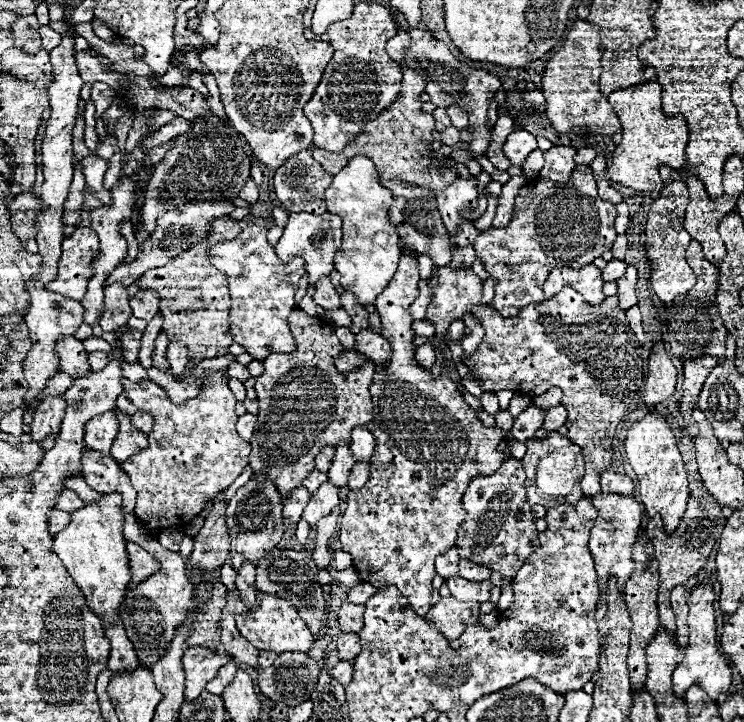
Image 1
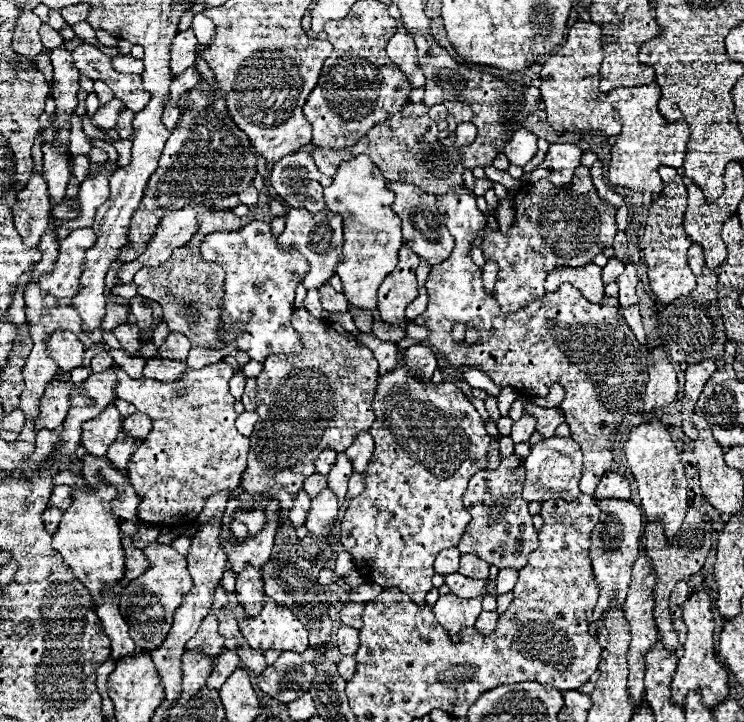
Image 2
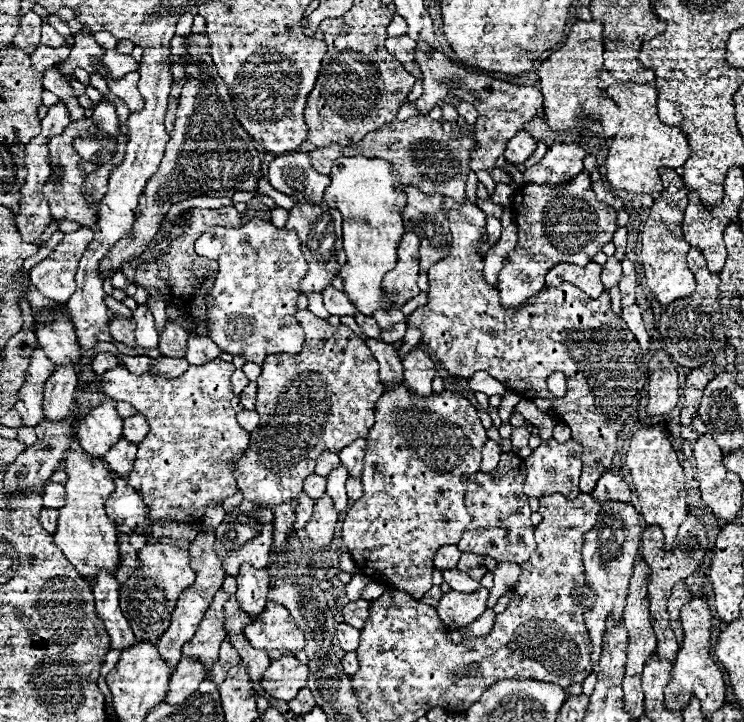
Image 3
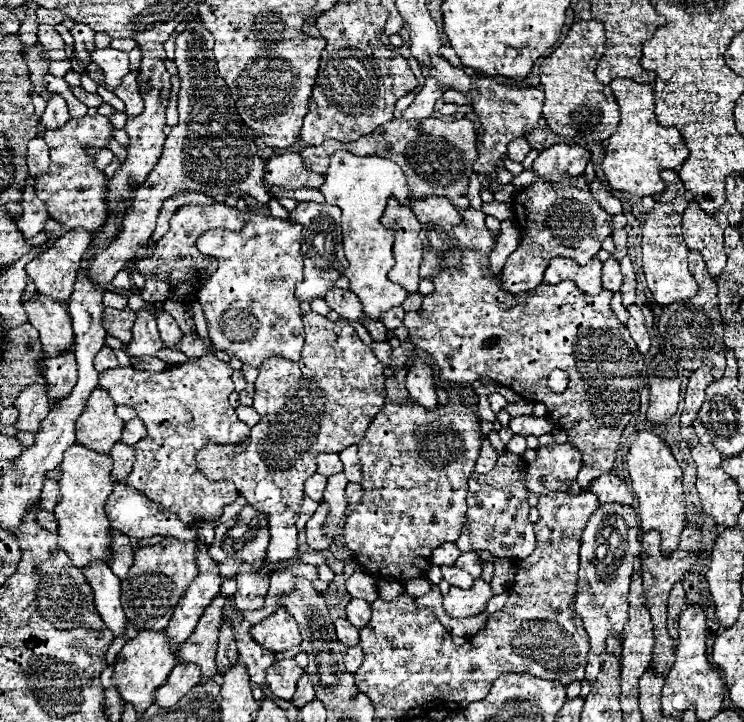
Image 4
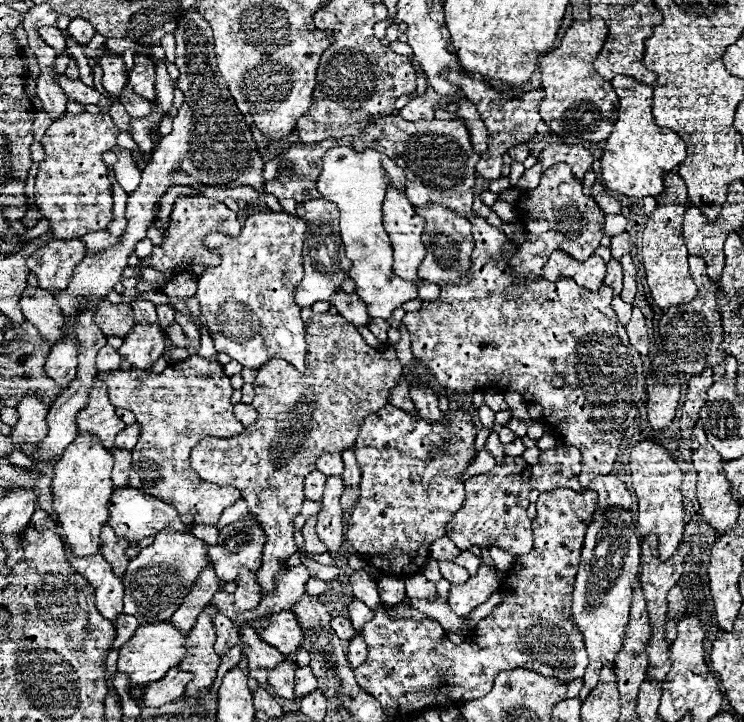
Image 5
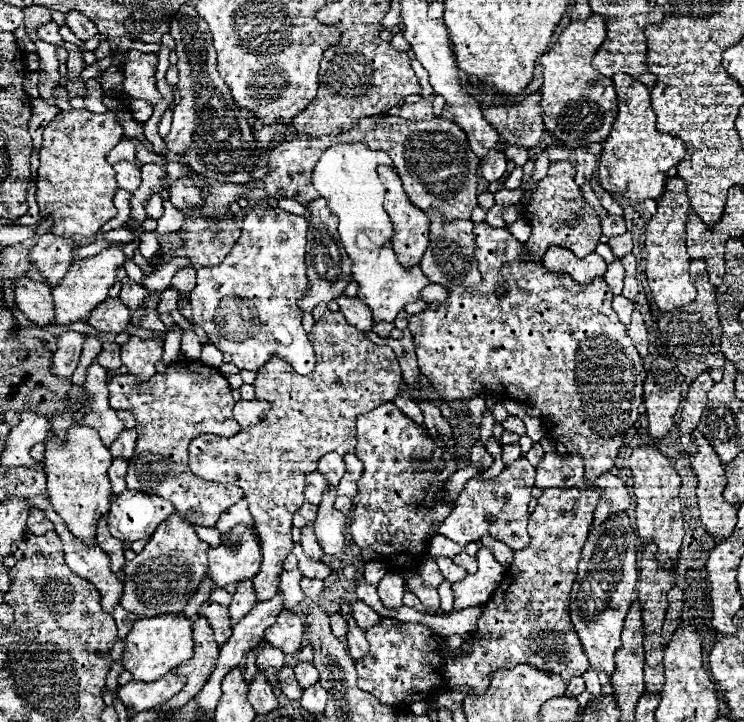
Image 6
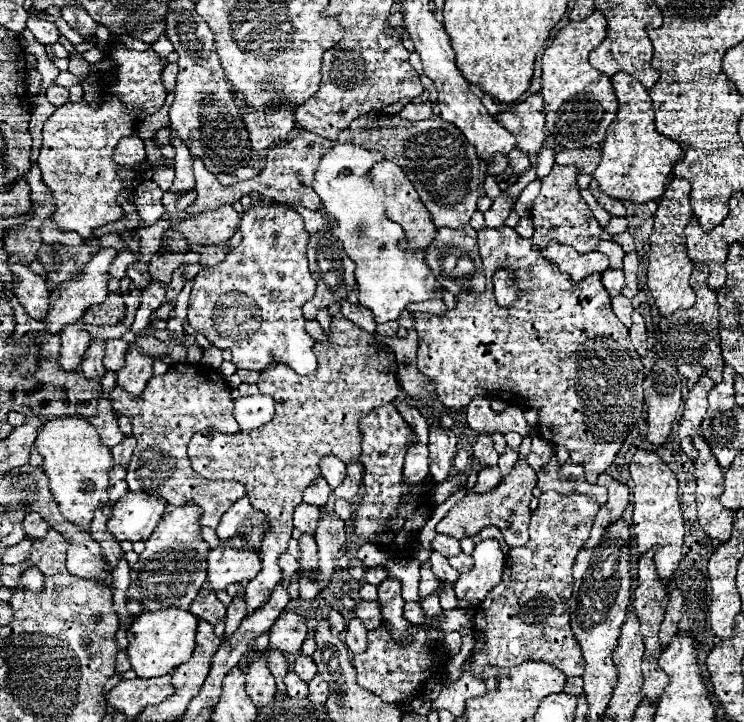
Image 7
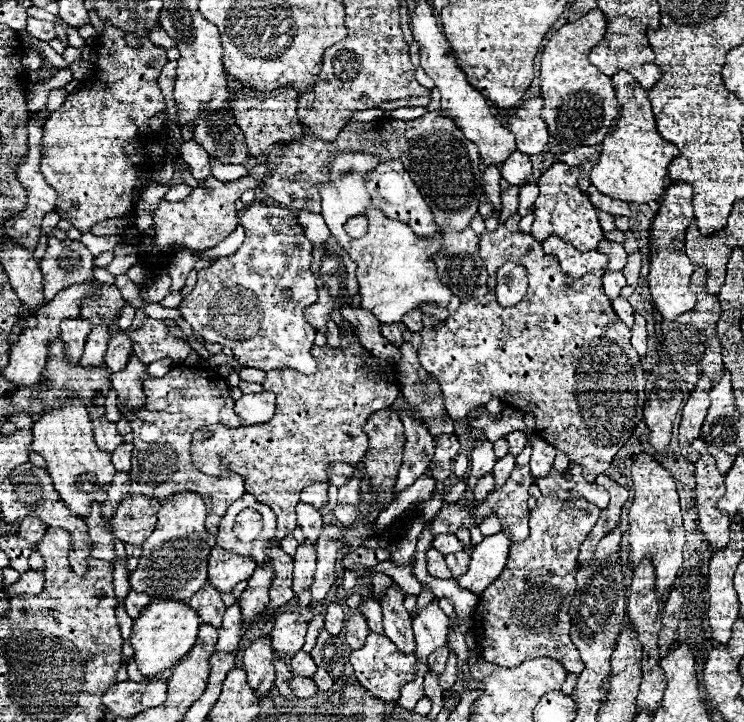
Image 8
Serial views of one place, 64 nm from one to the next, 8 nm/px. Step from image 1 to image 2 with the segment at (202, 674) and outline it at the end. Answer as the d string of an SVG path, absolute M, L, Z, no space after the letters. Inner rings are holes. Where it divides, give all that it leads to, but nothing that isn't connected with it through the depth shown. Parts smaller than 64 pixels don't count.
M184 652L182 656L182 692L180 698L176 698L176 704L182 706L182 702L188 702L202 686L206 686L206 678L214 670L216 662L206 658L202 652Z

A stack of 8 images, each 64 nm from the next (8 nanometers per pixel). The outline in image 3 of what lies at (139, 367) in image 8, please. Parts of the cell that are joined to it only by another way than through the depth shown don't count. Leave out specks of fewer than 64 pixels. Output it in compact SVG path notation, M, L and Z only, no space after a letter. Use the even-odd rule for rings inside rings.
M140 304L134 312L132 312L134 320L136 320L136 348L144 348L144 350L152 350L158 348L158 330L154 326L154 318L150 314L150 310Z

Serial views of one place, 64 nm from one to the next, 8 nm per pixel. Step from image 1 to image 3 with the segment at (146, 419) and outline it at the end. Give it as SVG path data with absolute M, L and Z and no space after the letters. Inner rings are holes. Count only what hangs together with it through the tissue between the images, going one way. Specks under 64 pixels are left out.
M136 414L132 418L126 418L124 420L124 432L122 436L128 440L128 442L142 442L148 434L148 424L146 424L146 418L142 418L142 414Z

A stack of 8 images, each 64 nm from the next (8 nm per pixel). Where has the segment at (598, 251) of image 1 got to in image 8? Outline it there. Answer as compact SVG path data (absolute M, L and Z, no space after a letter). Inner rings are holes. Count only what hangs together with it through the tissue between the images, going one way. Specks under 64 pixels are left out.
M560 162L552 164L540 176L540 180L538 180L540 194L538 194L536 204L534 204L536 220L532 224L532 236L538 242L546 240L550 234L558 234L566 242L572 242L572 246L576 246L580 252L594 250L602 242L604 230L600 228L600 220L596 216L594 204L578 188L578 176L580 176L580 170L578 168L572 168L572 166L560 164Z

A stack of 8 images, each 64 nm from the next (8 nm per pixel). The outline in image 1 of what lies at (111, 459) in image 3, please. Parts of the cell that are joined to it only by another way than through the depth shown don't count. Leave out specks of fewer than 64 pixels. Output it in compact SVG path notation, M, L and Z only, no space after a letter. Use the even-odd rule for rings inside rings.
M116 410L116 414L118 414L118 420L120 420L120 428L118 428L116 442L110 448L110 456L118 464L122 464L122 462L126 462L126 458L138 454L142 448L148 446L148 436L132 428L130 414L120 412L120 410Z

